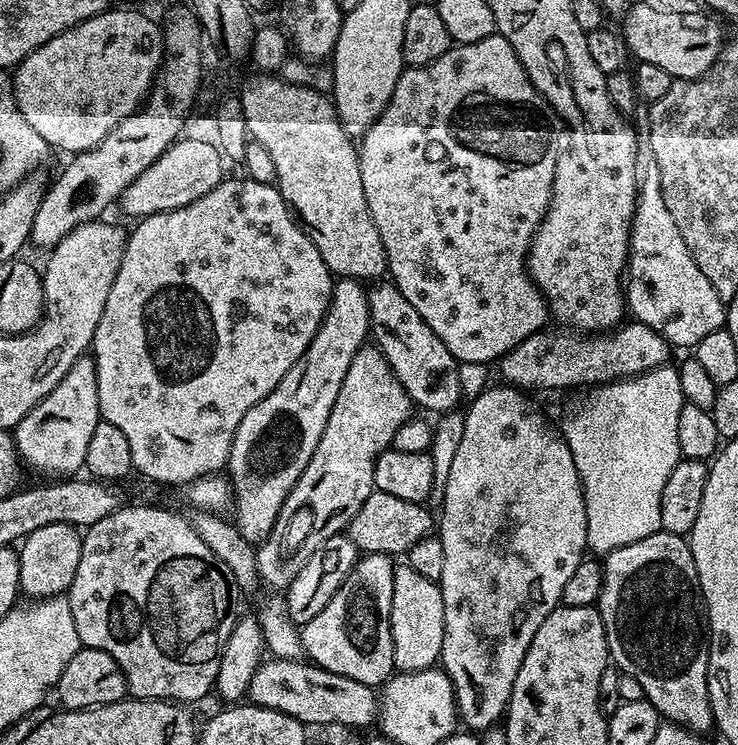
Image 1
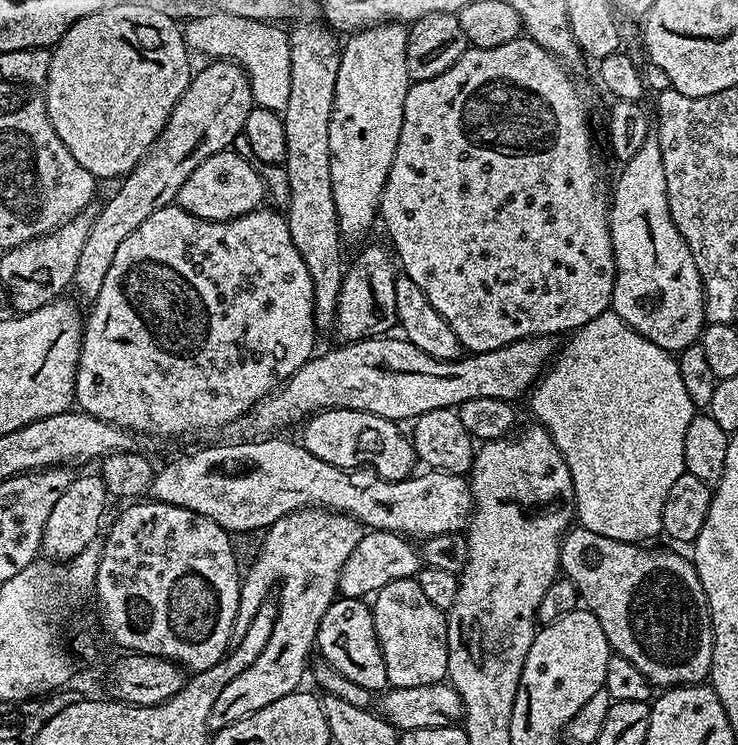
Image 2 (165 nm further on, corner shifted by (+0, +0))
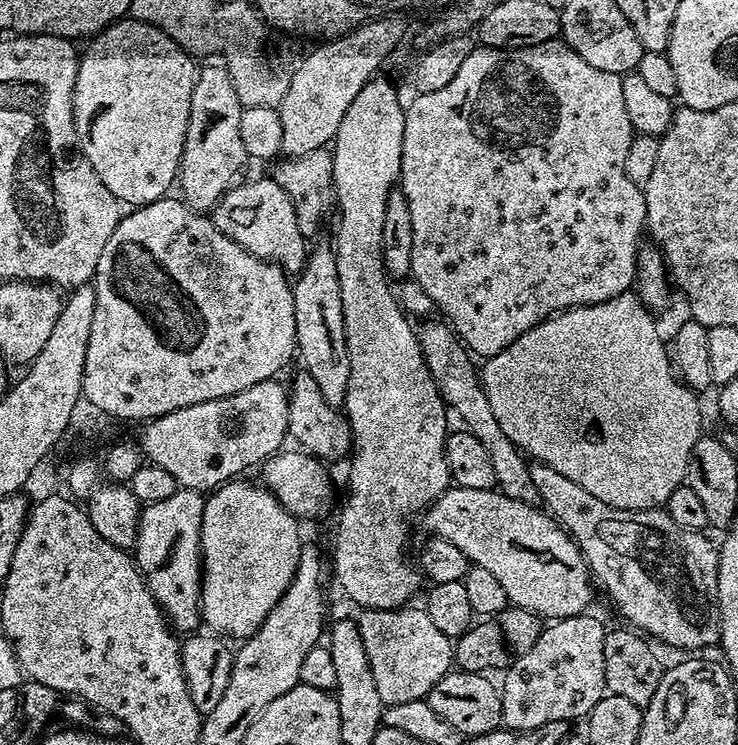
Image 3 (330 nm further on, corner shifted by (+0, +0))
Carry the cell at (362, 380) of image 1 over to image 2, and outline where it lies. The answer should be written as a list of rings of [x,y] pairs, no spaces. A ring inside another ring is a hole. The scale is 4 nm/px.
[[[302,508],[299,512],[292,512],[290,522],[292,532],[284,542],[280,560],[268,564],[259,555],[252,560],[256,572],[251,572],[252,580],[242,580],[240,591],[244,594],[244,608],[238,606],[240,624],[234,622],[232,627],[244,632],[244,624],[248,624],[252,608],[262,606],[269,585],[282,578],[284,608],[277,607],[272,644],[268,644],[268,652],[256,660],[256,668],[252,668],[252,672],[240,668],[238,678],[222,686],[222,694],[214,698],[214,706],[210,710],[209,729],[230,726],[230,722],[238,722],[238,718],[246,718],[246,714],[254,714],[254,710],[262,710],[262,706],[270,706],[270,702],[278,702],[278,698],[301,687],[300,679],[306,676],[304,663],[316,648],[316,635],[322,614],[326,614],[333,600],[337,599],[342,566],[350,556],[350,550],[358,546],[366,531],[364,525],[353,516],[322,508]]]

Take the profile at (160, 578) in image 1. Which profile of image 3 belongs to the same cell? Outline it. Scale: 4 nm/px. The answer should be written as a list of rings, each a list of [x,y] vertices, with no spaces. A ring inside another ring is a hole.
[[[177,487],[170,498],[162,502],[143,505],[138,522],[134,559],[140,575],[148,583],[148,589],[160,605],[169,625],[177,633],[192,634],[201,627],[200,581],[200,531],[205,493],[192,488]]]

